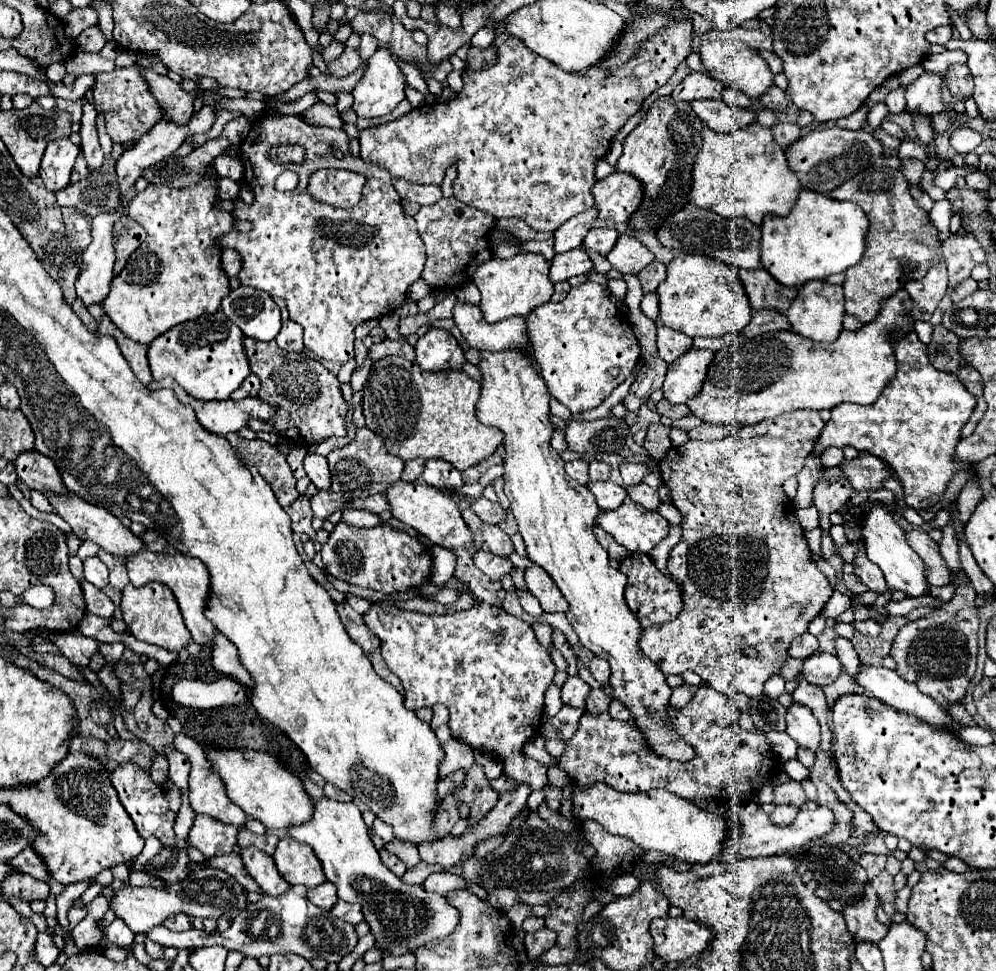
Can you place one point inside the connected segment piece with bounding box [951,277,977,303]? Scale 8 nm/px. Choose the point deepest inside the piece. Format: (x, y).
(967, 285)

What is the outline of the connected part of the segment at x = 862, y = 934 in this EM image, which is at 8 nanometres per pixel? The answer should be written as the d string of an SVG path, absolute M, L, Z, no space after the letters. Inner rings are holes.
M869 883L865 887L863 895L855 903L849 903L849 907L845 905L843 917L849 927L849 933L853 935L853 939L857 943L861 943L861 941L879 943L885 937L887 925L881 925L877 921L875 909L877 909L877 893Z

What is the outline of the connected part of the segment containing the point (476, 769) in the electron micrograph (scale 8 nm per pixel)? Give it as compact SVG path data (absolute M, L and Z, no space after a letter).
M475 763L469 771L467 771L467 777L465 777L465 787L463 789L455 789L453 791L455 797L461 799L461 803L469 805L471 813L469 813L469 819L467 819L467 827L475 827L485 815L489 809L493 809L493 805L497 803L499 799L499 793L491 789L489 785L489 779L485 777L483 773L483 767L479 763Z

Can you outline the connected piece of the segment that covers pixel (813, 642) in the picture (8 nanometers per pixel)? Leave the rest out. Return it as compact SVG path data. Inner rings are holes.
M805 633L805 635L799 635L791 641L787 653L795 659L807 659L809 655L813 655L817 651L817 647L819 647L817 637L813 637L811 633Z

